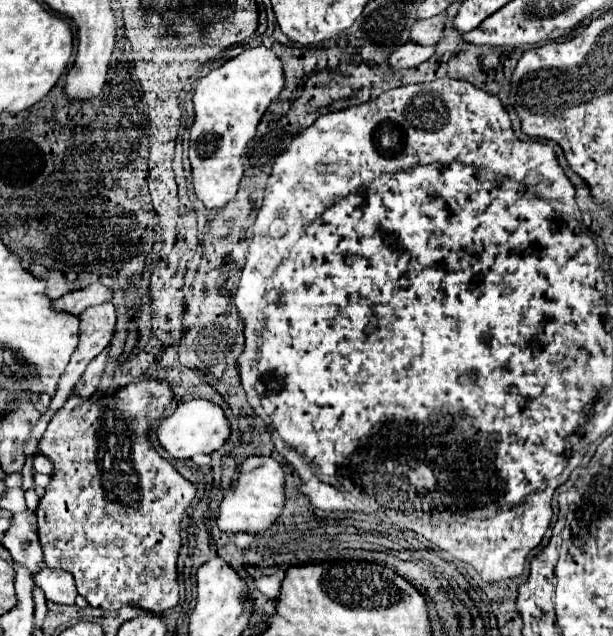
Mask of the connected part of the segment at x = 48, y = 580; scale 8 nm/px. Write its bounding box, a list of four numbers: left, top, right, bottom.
[35,568,77,604]

